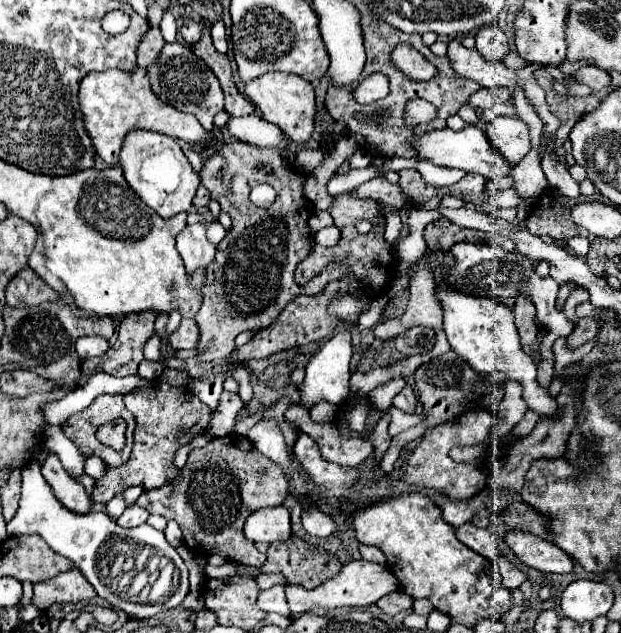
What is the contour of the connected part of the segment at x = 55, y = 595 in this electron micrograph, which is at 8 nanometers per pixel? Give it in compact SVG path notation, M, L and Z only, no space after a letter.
M70 568L68 572L62 572L46 582L38 582L34 586L32 604L36 604L40 610L46 610L54 602L78 604L94 596L92 586L86 582L86 578L82 578L82 574L78 574L78 568Z

